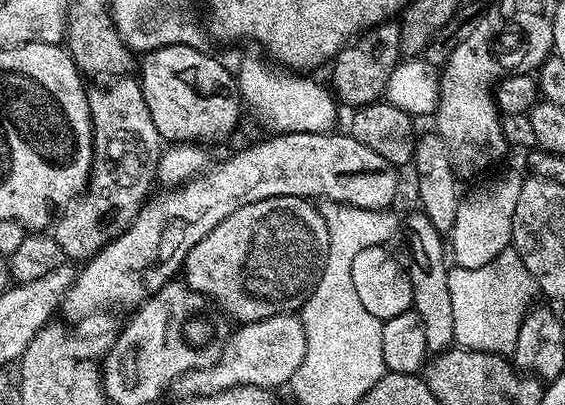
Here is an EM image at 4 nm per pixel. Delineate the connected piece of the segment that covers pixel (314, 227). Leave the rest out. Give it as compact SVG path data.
M271 197L238 206L188 252L183 280L209 302L217 301L236 323L299 310L320 281L330 247L323 212L312 205L303 197Z

